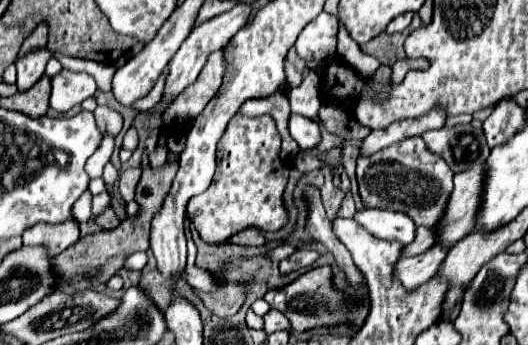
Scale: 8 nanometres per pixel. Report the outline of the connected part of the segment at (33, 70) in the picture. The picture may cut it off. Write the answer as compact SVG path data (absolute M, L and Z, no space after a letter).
M40 47L40 49L34 49L22 57L16 59L16 69L18 69L18 89L20 91L26 91L30 89L42 75L44 75L44 69L46 69L46 63L52 59L52 51L48 51L46 47Z

